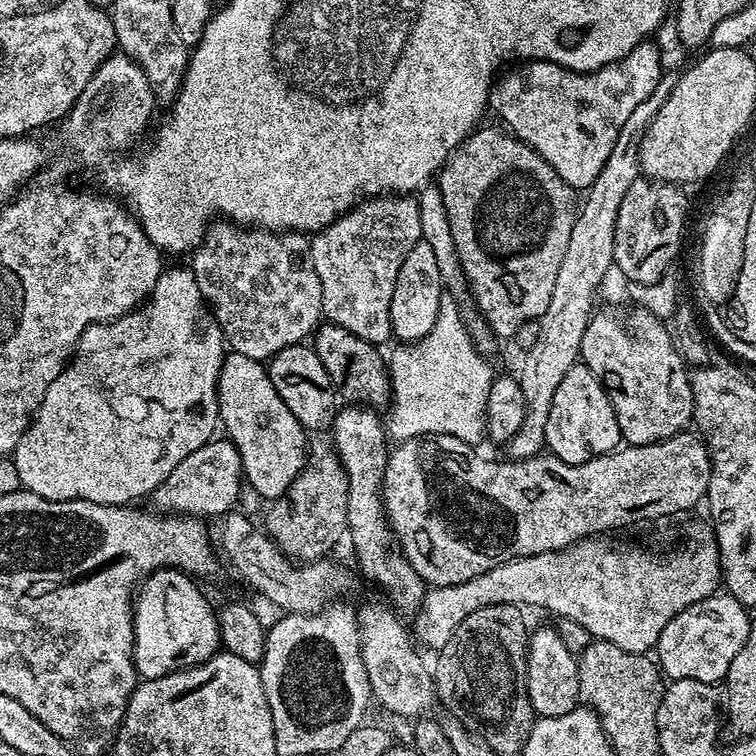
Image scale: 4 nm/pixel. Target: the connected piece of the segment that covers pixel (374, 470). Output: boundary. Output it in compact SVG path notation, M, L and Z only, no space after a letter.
M344 406L337 411L336 421L330 429L330 437L336 443L335 455L344 463L348 478L348 527L352 548L360 559L360 568L376 584L381 584L392 599L391 607L397 613L415 613L424 603L426 585L410 566L404 553L397 550L392 525L384 513L384 475L388 466L390 437L386 424L371 407Z

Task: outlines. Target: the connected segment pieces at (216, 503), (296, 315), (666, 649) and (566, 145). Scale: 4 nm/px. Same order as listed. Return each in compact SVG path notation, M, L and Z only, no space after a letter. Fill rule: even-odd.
M213 438L198 446L194 454L186 454L186 458L182 458L182 462L170 470L165 480L152 491L150 504L164 514L219 518L237 507L244 483L240 451L227 438Z
M216 222L209 227L203 240L200 241L200 247L191 253L190 259L192 259L190 261L192 273L198 278L198 290L202 290L204 299L211 305L211 310L216 316L216 321L222 330L227 347L231 351L238 354L246 354L246 358L267 362L273 356L277 356L282 350L307 341L307 336L309 339L321 323L323 310L322 284L319 282L318 273L314 268L314 261L311 257L311 239L303 232L277 234L255 226L241 226L231 222Z
M717 591L702 602L690 606L670 620L662 630L654 649L658 667L669 681L693 680L719 685L730 670L730 662L738 658L738 650L746 646L750 626L754 623L749 609L727 591Z
M651 39L630 50L626 58L593 72L575 72L554 62L530 60L509 67L493 83L490 108L505 120L512 135L550 162L571 188L586 190L602 174L602 166L618 142L618 130L626 126L631 112L654 94L661 75L660 45Z

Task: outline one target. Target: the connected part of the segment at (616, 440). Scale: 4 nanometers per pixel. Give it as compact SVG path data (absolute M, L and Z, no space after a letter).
M578 362L558 385L550 418L546 418L547 451L567 464L581 464L595 456L604 456L621 447L618 418L600 379L583 362Z

